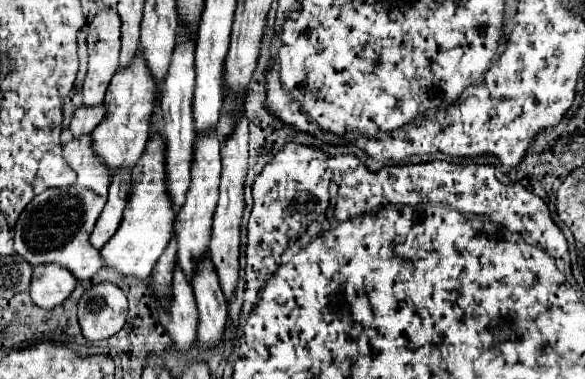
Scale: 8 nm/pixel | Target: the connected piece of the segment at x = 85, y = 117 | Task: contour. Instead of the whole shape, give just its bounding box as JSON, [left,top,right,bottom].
[71,105,103,137]

